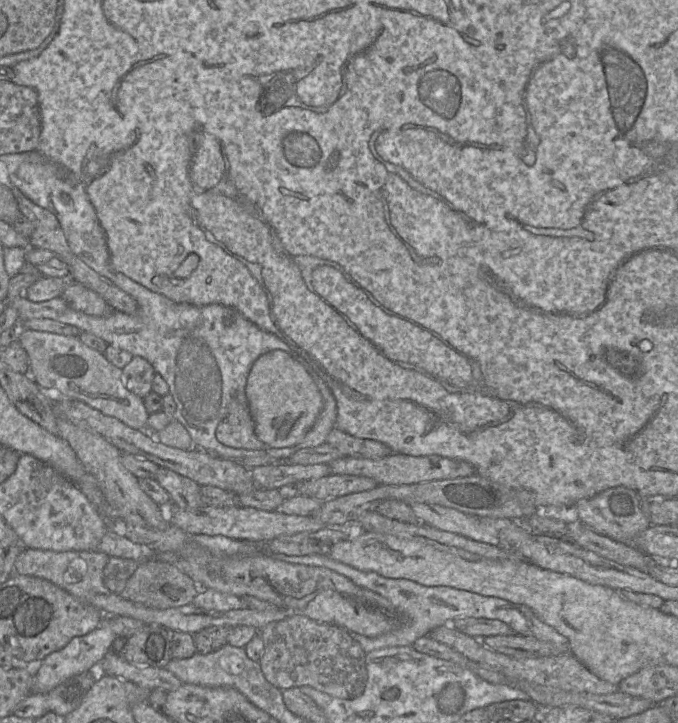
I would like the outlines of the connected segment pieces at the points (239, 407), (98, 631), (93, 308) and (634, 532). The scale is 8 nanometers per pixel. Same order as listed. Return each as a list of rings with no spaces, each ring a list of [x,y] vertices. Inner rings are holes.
[[[237,391],[227,408],[227,414],[216,429],[222,444],[238,449],[266,450],[255,434],[255,424],[249,409],[246,391]]]
[[[104,617],[96,629],[85,635],[72,638],[66,646],[43,659],[41,667],[33,676],[32,693],[49,692],[71,676],[86,671],[94,671],[97,674],[99,663],[108,653],[110,645],[117,637],[109,625],[109,617]]]
[[[72,281],[60,297],[72,309],[92,316],[105,316],[114,310],[100,295],[77,281]]]
[[[616,486],[606,489],[591,498],[581,499],[573,506],[578,520],[595,532],[617,542],[631,544],[633,539],[650,525],[647,514],[648,498],[636,490]]]

